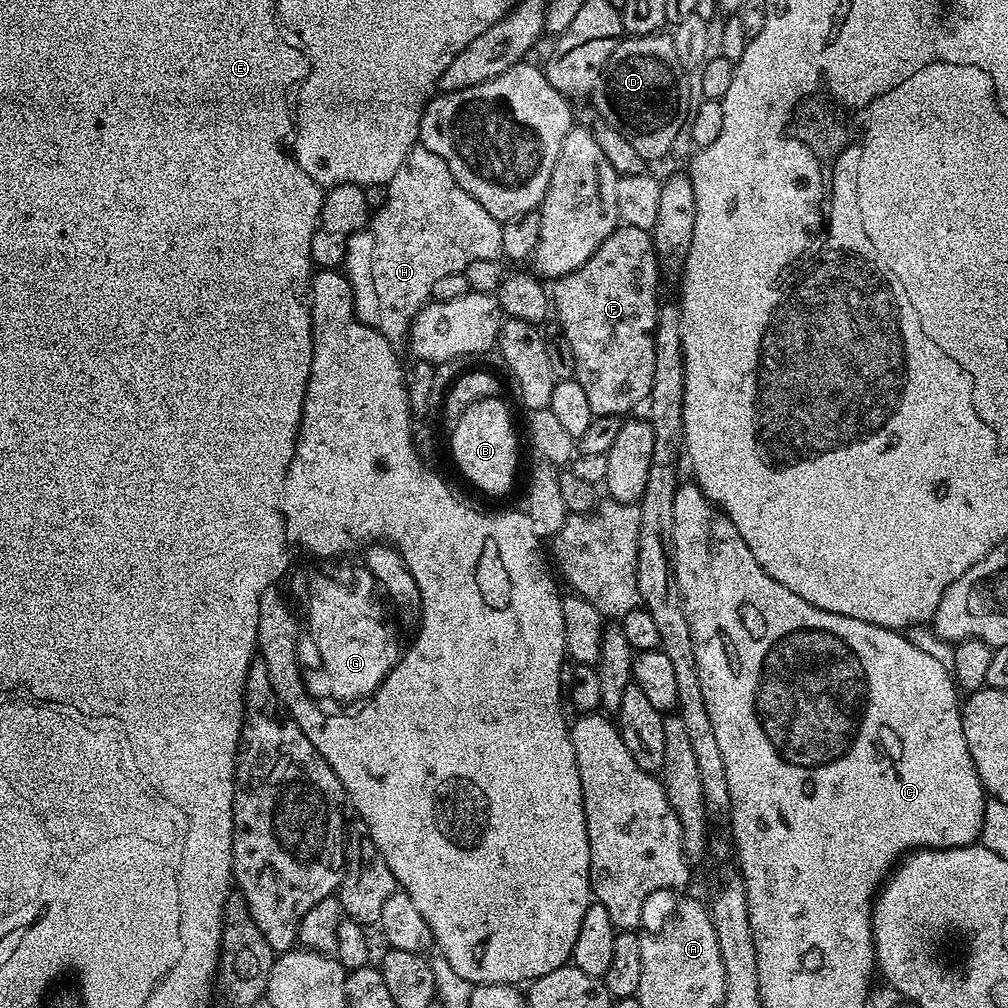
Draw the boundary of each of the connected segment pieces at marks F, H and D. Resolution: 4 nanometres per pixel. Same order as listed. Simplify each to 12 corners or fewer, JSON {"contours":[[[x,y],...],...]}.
{"contours":[[[617,227],[550,304],[593,417],[654,382],[653,233]],[[423,146],[370,216],[378,331],[500,260],[502,224]],[[671,35],[621,39],[590,97],[645,162],[686,124]]]}

